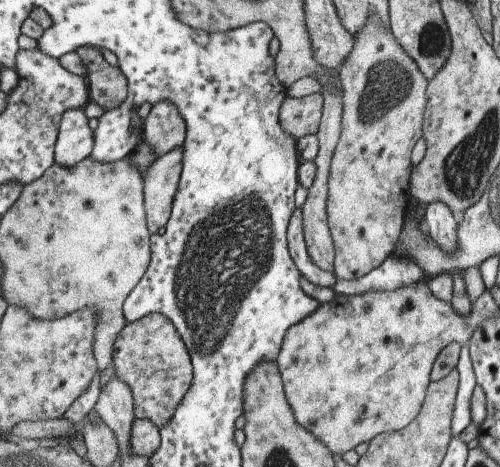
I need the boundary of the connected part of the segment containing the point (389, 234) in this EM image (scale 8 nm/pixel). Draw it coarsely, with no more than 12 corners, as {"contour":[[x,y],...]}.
{"contour":[[372,19],[338,70],[337,280],[396,250],[428,79]]}

